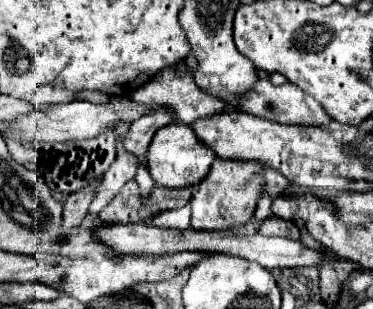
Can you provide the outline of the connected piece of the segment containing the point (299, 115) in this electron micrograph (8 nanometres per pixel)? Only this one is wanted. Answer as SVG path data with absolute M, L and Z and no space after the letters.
M259 78L257 84L243 92L241 96L235 98L235 106L239 110L247 110L249 114L255 114L259 118L265 118L265 120L277 120L281 124L301 124L301 126L325 126L329 124L329 116L327 112L323 110L323 106L307 96L305 92L301 92L295 84L283 84L283 86L273 86L267 78Z

